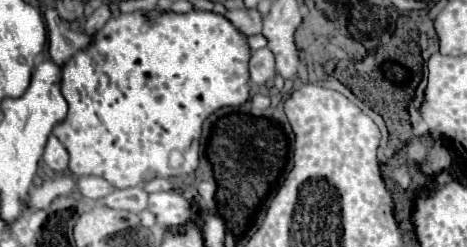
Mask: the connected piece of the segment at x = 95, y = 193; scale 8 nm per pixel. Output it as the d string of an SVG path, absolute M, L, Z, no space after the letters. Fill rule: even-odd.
M79 177L77 179L77 189L83 197L95 199L95 201L113 193L113 187L101 177Z

